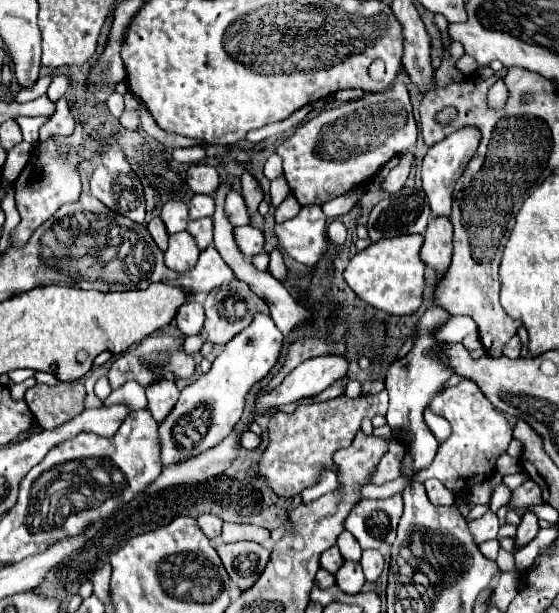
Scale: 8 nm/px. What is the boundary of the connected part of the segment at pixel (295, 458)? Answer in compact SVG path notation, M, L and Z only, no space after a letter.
M388 390L374 396L338 396L326 402L316 402L296 408L292 414L272 414L268 422L268 446L258 458L258 474L266 480L272 492L280 498L292 498L302 494L304 488L318 482L322 470L338 472L332 456L340 448L348 448L356 438L362 420L374 416L386 416Z

